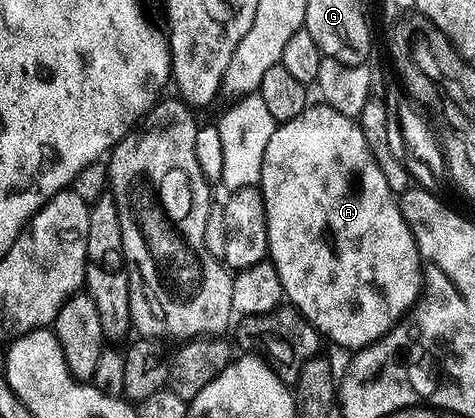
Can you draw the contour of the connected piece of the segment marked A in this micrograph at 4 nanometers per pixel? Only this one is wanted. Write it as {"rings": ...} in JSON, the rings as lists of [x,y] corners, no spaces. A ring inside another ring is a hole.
{"rings":[[[316,102],[301,110],[297,118],[289,118],[289,122],[279,124],[265,148],[264,166],[258,187],[265,202],[269,259],[281,278],[286,303],[296,308],[319,331],[320,337],[327,339],[328,336],[339,348],[351,348],[350,350],[368,348],[370,344],[382,339],[415,307],[423,286],[423,266],[419,262],[417,242],[401,214],[396,192],[389,186],[389,182],[385,182],[385,174],[381,174],[381,166],[377,166],[377,158],[373,158],[373,150],[369,150],[369,142],[365,142],[365,134],[352,117],[337,114],[337,110],[333,110],[328,104]]]}

